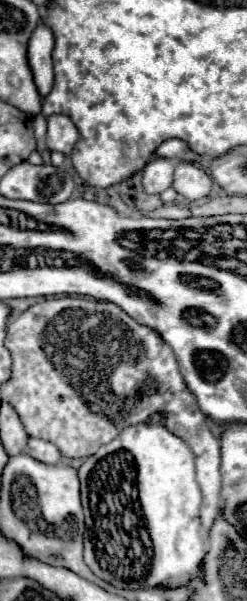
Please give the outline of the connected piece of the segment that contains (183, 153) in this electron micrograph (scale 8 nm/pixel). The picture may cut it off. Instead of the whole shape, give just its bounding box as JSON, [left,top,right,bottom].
[155,138,195,160]

